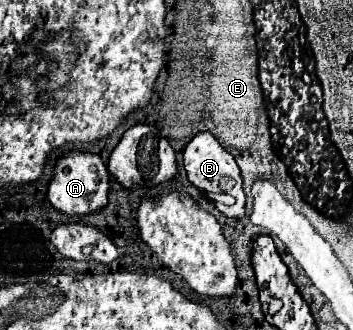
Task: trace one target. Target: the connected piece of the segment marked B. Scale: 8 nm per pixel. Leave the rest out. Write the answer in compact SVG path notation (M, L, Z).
M201 132L201 136L193 138L185 152L183 152L183 166L187 172L187 180L207 198L215 204L215 208L233 220L245 218L245 192L243 192L243 180L239 174L239 166L233 160L233 156L215 140L213 134Z

